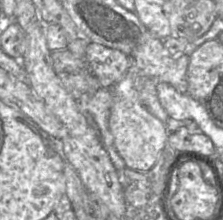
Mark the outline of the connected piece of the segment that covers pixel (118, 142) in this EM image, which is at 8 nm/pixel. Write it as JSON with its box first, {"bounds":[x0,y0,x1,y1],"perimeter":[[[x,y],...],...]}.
{"bounds":[108,71,169,171],"perimeter":[[[136,71],[128,74],[111,89],[113,105],[110,110],[108,127],[113,137],[114,146],[127,168],[136,171],[148,171],[157,162],[167,145],[169,131],[166,124],[153,116],[141,103],[140,91],[147,76],[139,76]]]}

